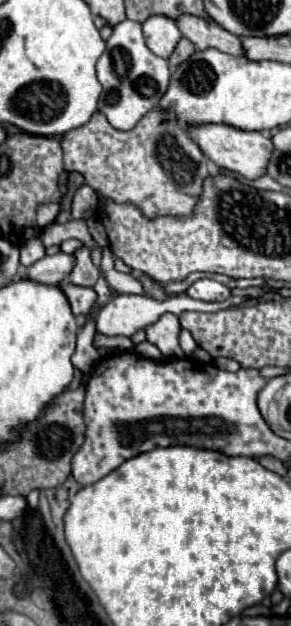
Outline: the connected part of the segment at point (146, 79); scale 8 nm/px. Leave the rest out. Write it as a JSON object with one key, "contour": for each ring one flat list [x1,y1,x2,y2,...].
{"contour":[[124,20,112,28,112,36,106,40,106,50,98,60,96,74,102,84,98,110,116,130,132,130,136,122,158,104,170,78,168,60,156,56,146,46,142,24,134,20]]}

